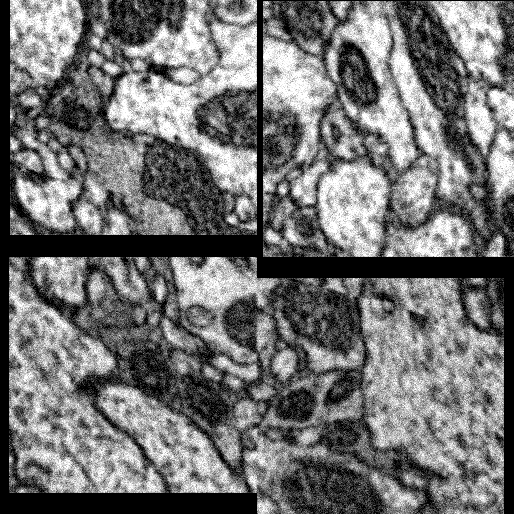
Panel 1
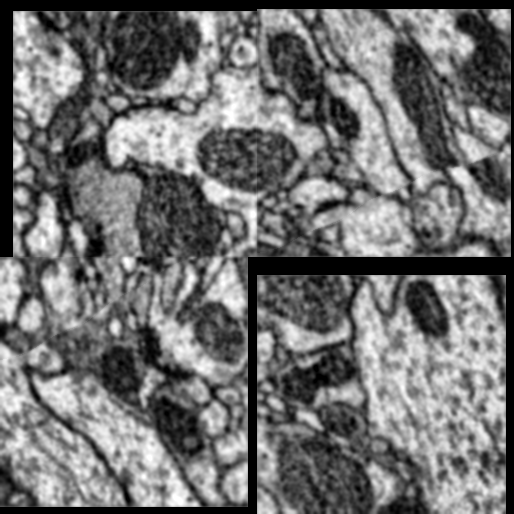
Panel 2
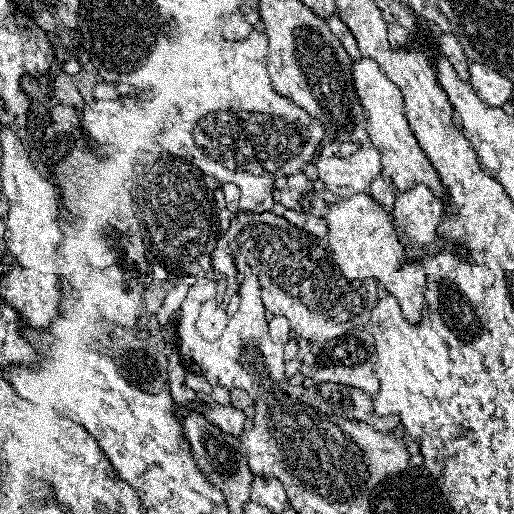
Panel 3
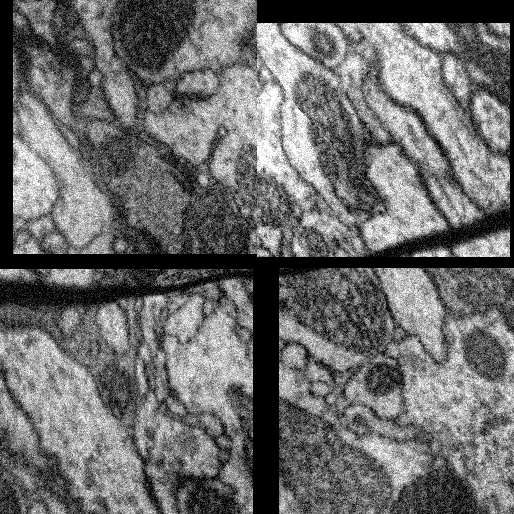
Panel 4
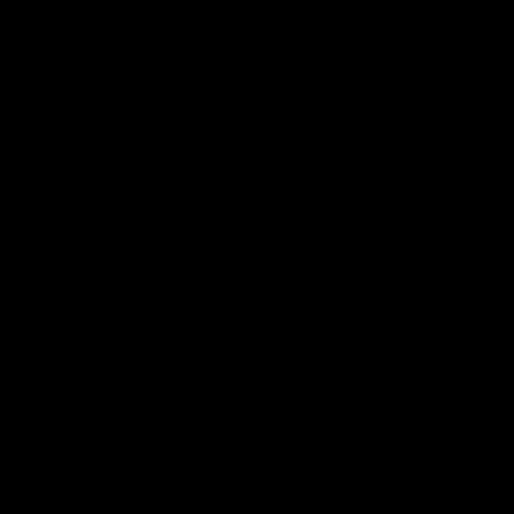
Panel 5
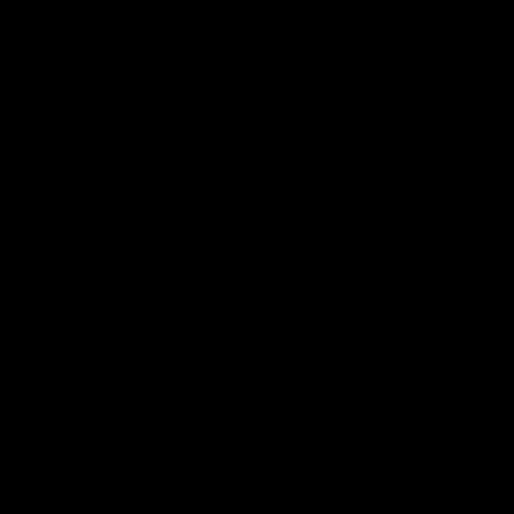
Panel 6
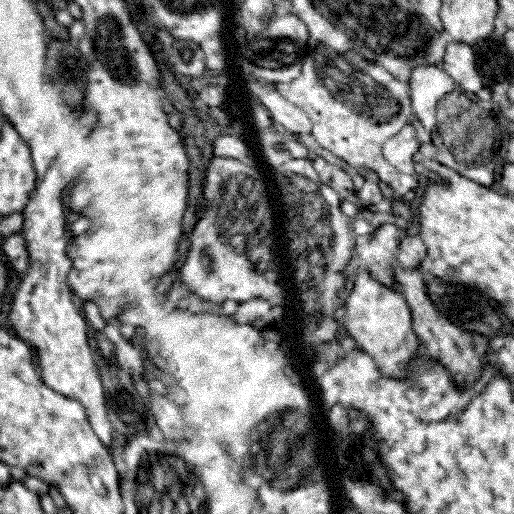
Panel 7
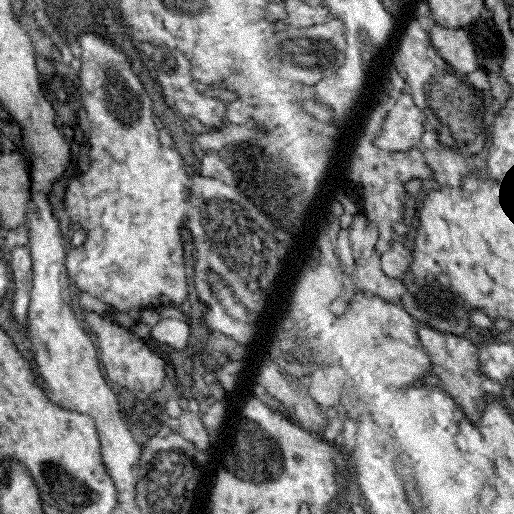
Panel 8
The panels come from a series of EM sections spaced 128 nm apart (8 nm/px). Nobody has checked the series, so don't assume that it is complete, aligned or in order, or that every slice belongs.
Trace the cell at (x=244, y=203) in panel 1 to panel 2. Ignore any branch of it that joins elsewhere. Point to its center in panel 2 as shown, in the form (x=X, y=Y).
(x=235, y=224)

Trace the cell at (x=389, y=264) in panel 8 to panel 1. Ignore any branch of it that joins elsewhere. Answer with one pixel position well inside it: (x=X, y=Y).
(x=413, y=191)

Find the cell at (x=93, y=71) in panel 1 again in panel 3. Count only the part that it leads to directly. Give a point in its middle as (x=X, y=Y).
(x=66, y=90)

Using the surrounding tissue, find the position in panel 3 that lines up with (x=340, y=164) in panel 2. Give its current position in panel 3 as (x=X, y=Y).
(x=354, y=139)

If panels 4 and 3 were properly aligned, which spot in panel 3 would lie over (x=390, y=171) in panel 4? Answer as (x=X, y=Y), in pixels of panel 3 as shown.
(x=395, y=124)

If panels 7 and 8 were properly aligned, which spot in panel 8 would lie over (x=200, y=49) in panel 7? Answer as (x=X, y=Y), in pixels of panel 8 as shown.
(x=184, y=68)

